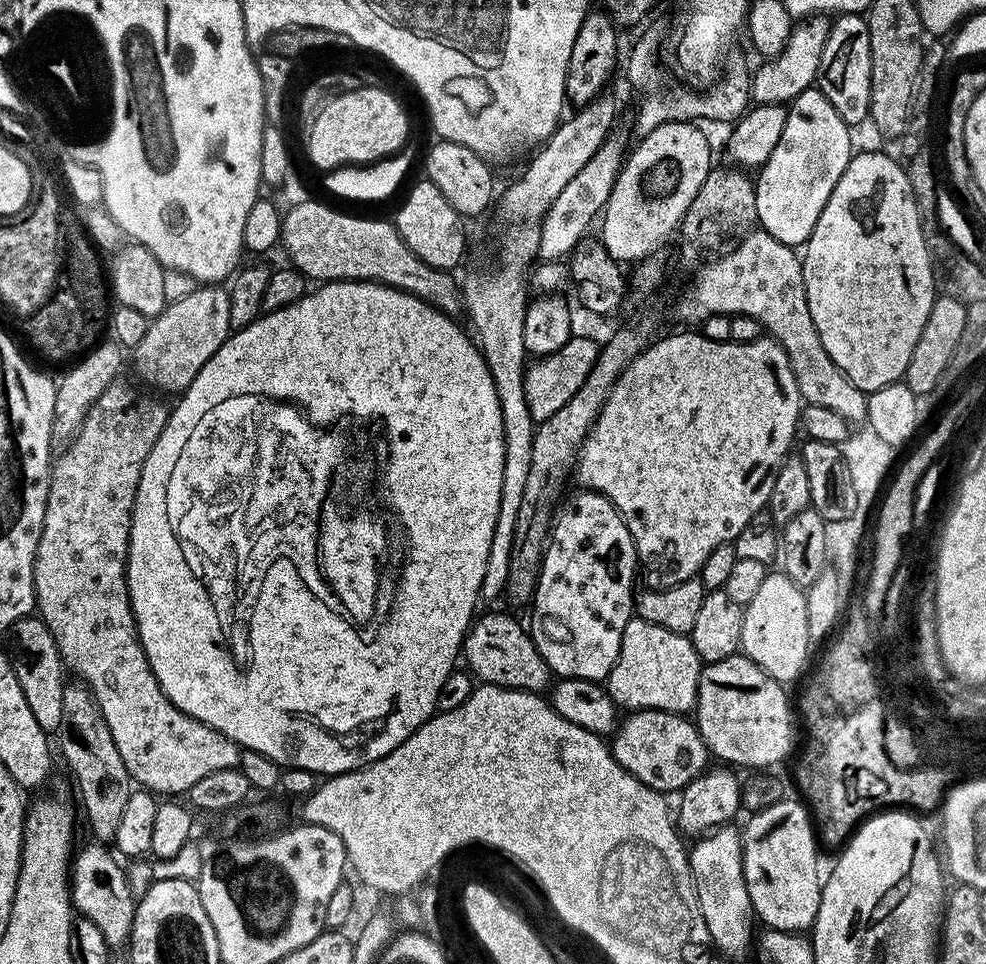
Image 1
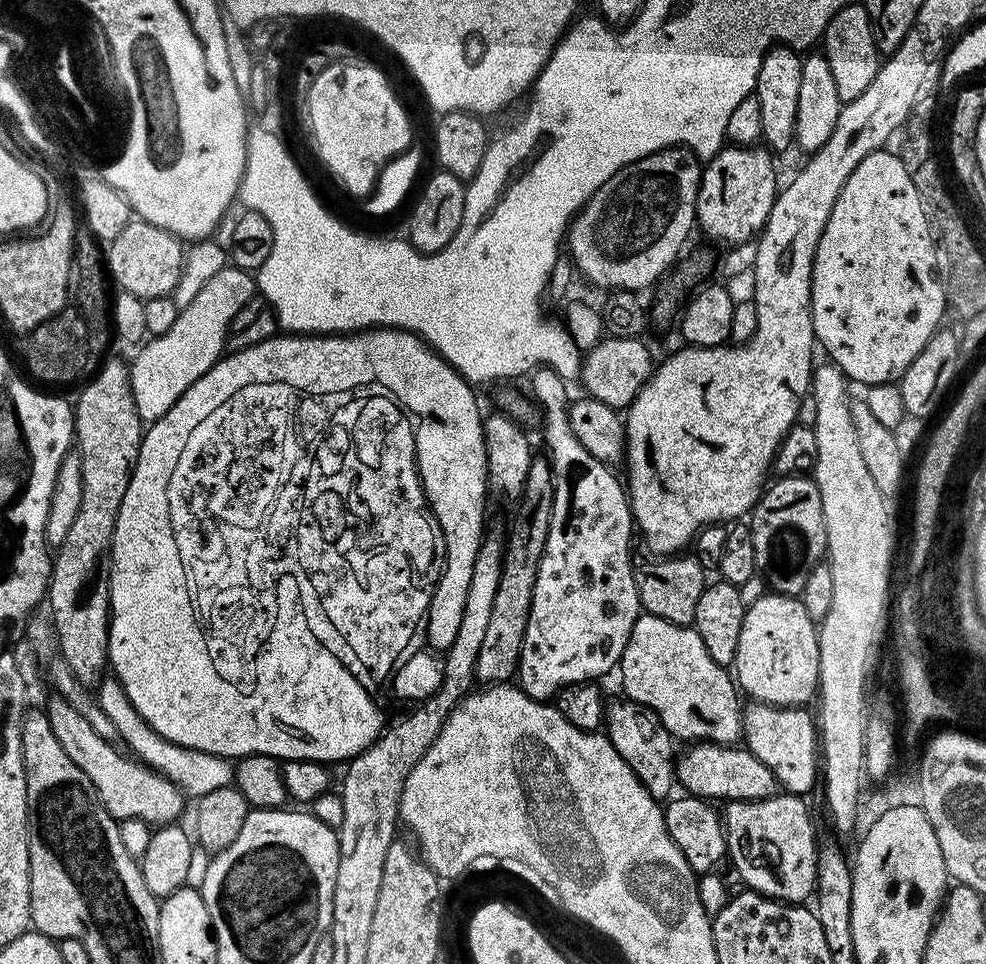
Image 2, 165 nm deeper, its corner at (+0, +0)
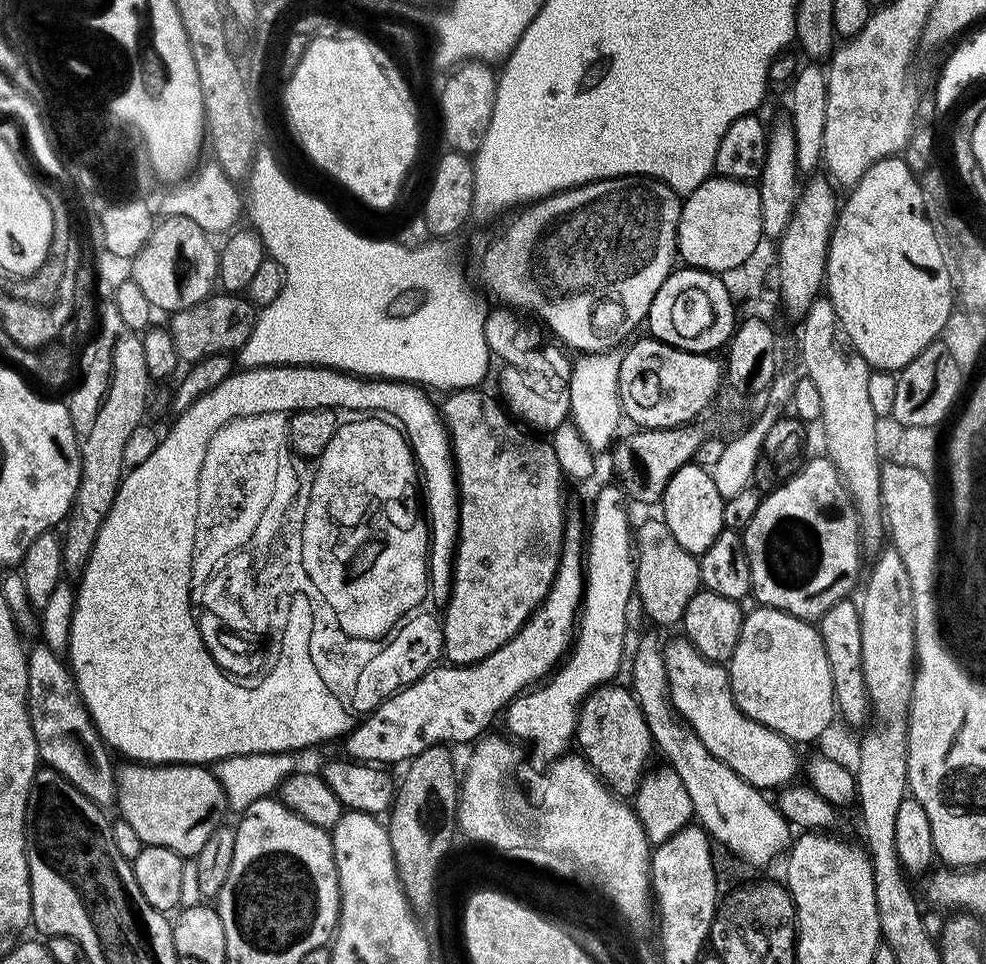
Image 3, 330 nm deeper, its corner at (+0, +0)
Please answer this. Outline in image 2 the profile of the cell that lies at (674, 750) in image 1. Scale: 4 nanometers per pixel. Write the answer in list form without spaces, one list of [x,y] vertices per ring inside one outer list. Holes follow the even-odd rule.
[[[696,742],[685,748],[688,749],[679,753],[676,762],[676,783],[685,793],[709,802],[731,802],[768,800],[781,791],[770,766],[758,762],[747,747]]]

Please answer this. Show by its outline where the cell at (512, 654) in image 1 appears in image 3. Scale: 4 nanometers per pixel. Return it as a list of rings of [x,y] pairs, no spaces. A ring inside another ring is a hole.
[[[616,682],[601,684],[584,699],[574,740],[577,745],[580,743],[579,751],[608,789],[621,798],[632,798],[649,767],[648,759],[654,755],[654,745],[639,702],[627,687],[618,685]]]

